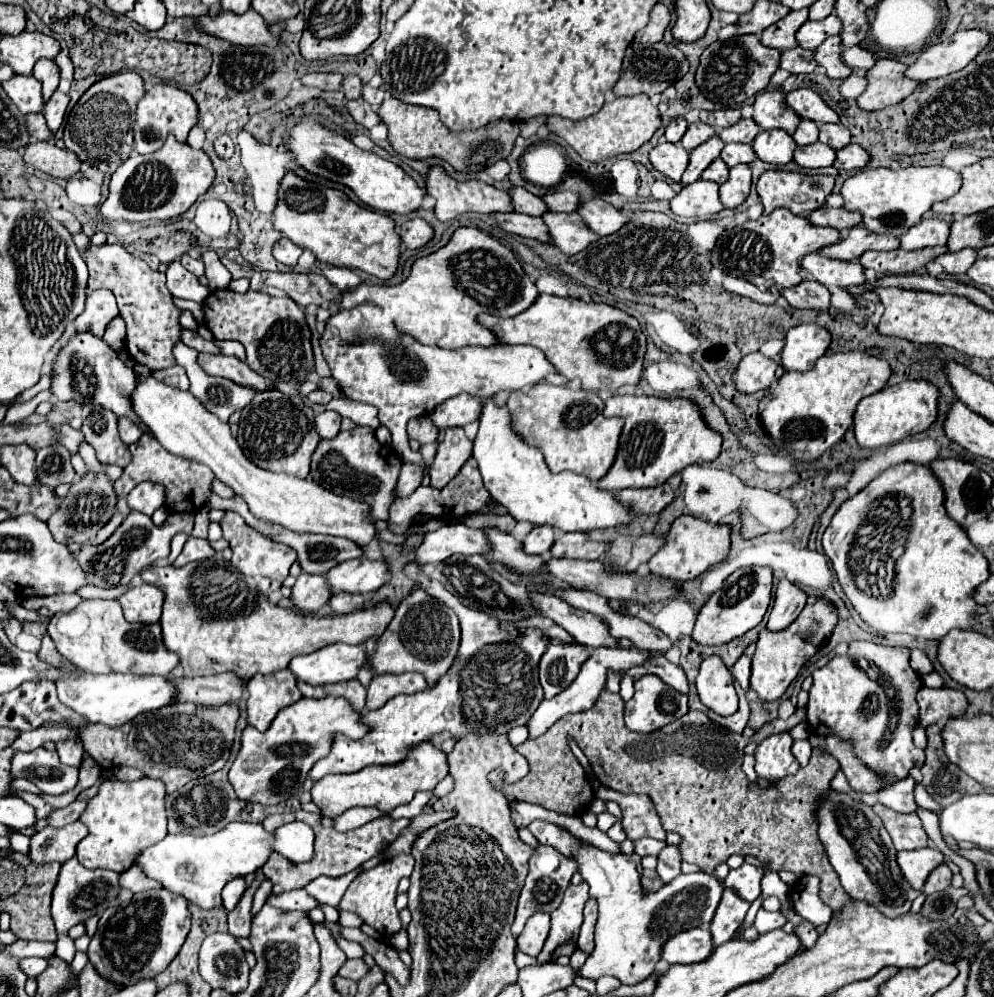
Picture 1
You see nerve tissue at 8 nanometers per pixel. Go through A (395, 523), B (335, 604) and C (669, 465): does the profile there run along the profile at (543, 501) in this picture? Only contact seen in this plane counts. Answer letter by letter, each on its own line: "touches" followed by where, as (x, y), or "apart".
A: touches (481, 477)
B: apart
C: touches (602, 489)

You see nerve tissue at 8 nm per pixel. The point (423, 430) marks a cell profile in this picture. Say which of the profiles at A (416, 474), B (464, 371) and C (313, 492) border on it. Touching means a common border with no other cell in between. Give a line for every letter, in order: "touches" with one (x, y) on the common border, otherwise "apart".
A: apart
B: touches (410, 420)
C: apart

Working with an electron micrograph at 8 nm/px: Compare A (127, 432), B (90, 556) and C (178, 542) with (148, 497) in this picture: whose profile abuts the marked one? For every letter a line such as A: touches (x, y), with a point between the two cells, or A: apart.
A: apart
B: touches (141, 512)
C: apart

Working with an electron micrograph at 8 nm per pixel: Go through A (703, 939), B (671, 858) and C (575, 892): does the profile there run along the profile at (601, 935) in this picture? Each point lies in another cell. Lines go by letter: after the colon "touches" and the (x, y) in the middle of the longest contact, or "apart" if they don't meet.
A: touches (677, 933)
B: touches (673, 879)
C: touches (588, 887)

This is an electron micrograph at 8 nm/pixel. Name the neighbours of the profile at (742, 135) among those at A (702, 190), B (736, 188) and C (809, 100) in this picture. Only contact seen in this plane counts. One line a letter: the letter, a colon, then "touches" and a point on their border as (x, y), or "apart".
A: apart
B: apart
C: apart

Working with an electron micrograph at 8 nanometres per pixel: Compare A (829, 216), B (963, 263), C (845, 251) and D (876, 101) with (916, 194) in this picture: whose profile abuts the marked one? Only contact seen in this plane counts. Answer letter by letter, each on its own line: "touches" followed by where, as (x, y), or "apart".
A: touches (854, 211)
B: apart
C: touches (879, 233)
D: apart

